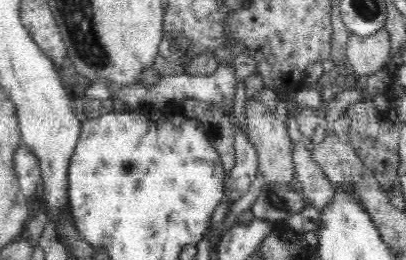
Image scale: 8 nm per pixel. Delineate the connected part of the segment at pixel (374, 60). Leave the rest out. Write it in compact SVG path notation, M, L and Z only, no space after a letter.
M385 30L365 37L351 33L346 47L347 64L357 75L366 78L388 67L390 45L390 35Z

